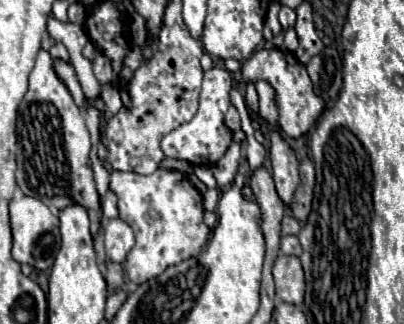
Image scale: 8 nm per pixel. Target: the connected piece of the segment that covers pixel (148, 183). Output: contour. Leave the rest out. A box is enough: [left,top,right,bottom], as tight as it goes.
[109,168,211,284]

